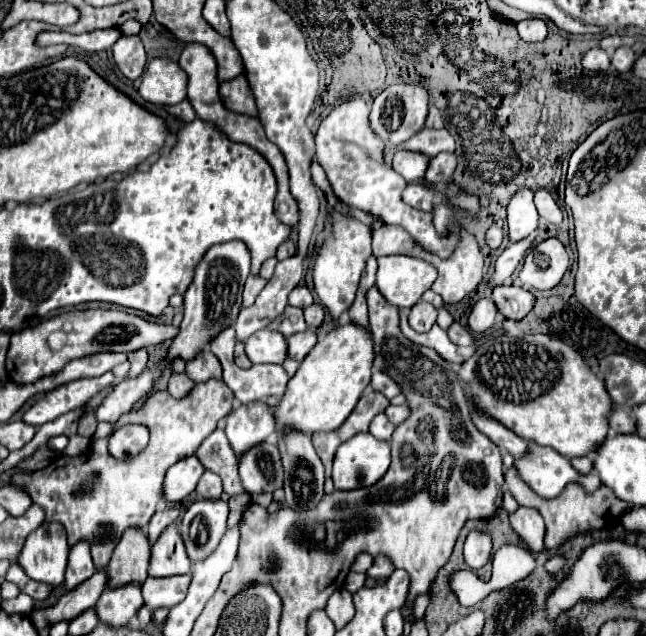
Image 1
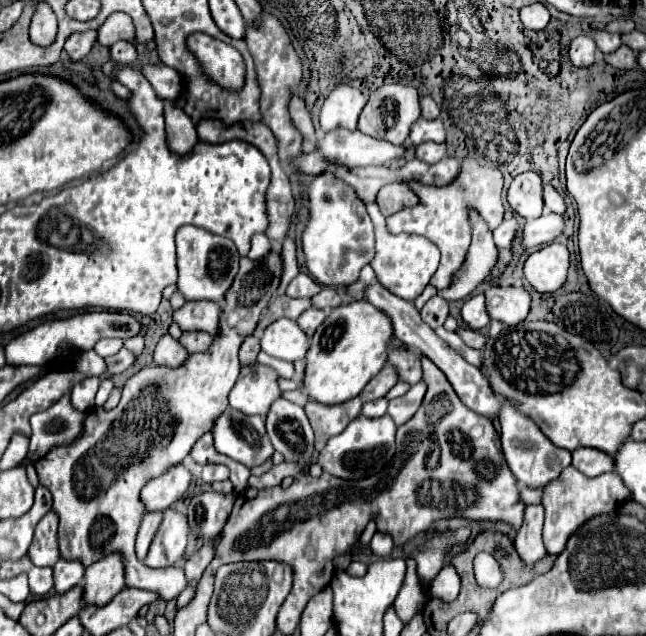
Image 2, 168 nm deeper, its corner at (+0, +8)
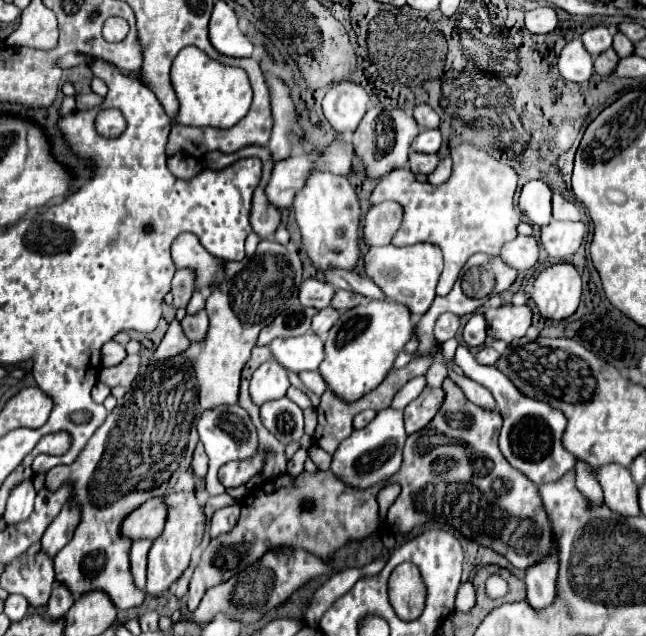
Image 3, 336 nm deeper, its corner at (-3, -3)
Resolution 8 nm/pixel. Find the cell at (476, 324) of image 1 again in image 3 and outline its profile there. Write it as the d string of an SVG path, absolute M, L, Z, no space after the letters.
M474 313L464 327L464 343L468 347L480 347L486 341L486 319L482 313Z

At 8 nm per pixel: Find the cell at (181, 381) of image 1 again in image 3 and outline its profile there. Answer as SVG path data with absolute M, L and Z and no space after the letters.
M174 319L174 321L170 323L170 327L168 327L164 339L162 339L162 343L158 345L154 357L156 357L156 359L168 359L168 357L184 351L184 349L188 347L188 343L190 343L190 341L188 341L188 337L186 337L184 331L182 331L180 321Z

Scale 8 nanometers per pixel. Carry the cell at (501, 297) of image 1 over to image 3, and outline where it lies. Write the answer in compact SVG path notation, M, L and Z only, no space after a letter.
M502 305L498 309L486 309L484 317L492 333L492 339L502 339L506 343L524 337L526 329L532 323L532 311L528 305Z

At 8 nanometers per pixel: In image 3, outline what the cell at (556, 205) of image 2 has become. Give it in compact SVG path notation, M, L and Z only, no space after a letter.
M558 193L552 199L552 213L554 213L554 219L560 219L560 221L580 221L578 205L568 201L568 199L564 199Z

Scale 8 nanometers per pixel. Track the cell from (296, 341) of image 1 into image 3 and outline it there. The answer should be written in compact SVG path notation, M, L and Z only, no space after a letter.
M326 307L326 309L318 311L318 313L314 315L314 319L312 319L312 331L314 331L316 335L320 335L320 337L326 337L326 333L328 333L330 327L338 321L338 317L340 317L340 311L334 309L334 307Z

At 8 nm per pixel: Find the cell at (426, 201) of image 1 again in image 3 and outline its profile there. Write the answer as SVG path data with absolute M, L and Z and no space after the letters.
M380 203L376 207L370 207L370 211L364 217L362 225L362 239L366 245L388 245L394 237L394 231L400 227L402 211L398 203Z

